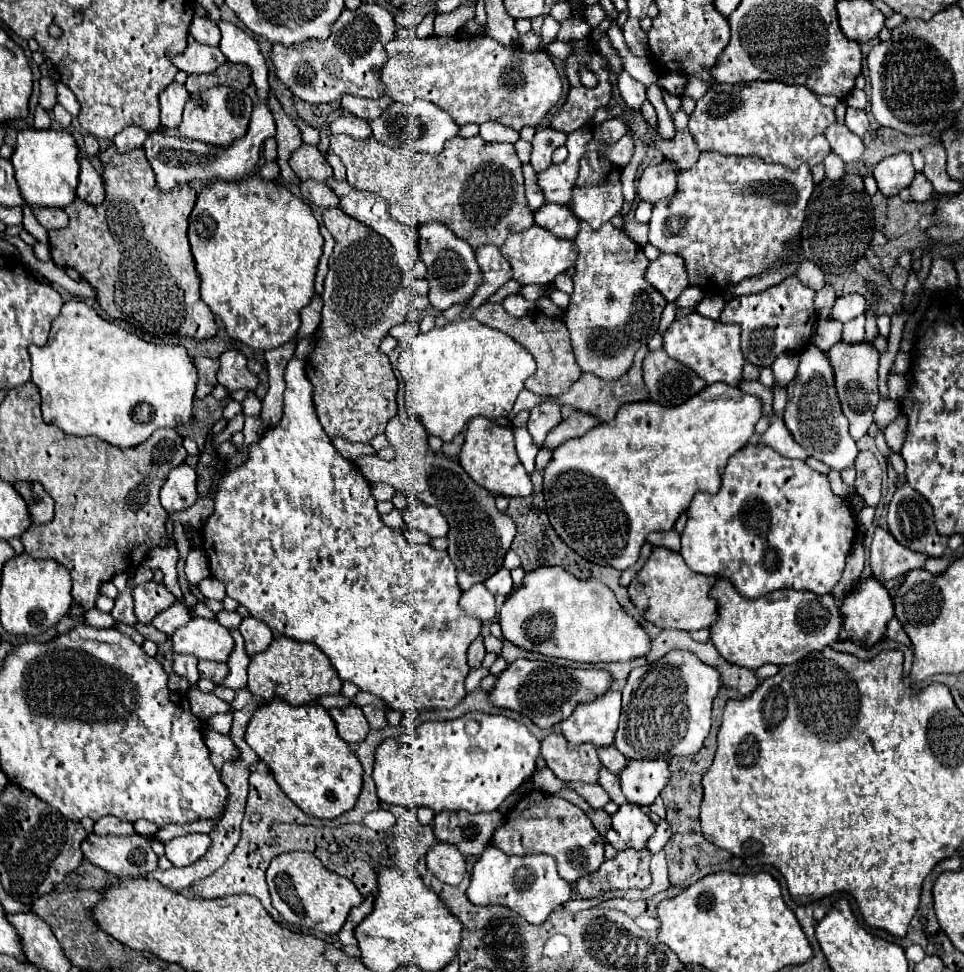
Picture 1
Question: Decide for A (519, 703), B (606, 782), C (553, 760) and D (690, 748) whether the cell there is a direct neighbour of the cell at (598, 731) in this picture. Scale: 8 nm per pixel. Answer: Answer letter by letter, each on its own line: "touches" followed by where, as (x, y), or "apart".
A: touches (584, 702)
B: apart
C: touches (579, 744)
D: touches (616, 729)

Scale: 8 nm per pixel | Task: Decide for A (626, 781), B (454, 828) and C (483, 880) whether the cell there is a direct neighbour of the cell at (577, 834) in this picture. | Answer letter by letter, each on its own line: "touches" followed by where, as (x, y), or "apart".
A: apart
B: touches (497, 828)
C: touches (533, 854)

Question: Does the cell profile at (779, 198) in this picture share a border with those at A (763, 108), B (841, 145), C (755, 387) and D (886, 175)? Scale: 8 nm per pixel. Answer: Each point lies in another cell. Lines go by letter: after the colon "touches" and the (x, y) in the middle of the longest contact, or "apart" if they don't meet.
A: touches (760, 158)
B: apart
C: apart
D: apart

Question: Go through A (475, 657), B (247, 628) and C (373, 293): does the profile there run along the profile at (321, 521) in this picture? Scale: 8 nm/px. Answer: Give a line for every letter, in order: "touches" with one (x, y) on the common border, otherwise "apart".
A: touches (467, 650)
B: touches (264, 622)
C: touches (314, 401)

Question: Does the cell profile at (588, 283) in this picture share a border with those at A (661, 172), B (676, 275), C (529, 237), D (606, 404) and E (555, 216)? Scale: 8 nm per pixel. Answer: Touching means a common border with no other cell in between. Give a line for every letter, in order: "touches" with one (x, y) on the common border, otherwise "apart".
A: apart
B: touches (652, 285)
C: touches (578, 252)
D: touches (618, 377)
E: touches (578, 230)

